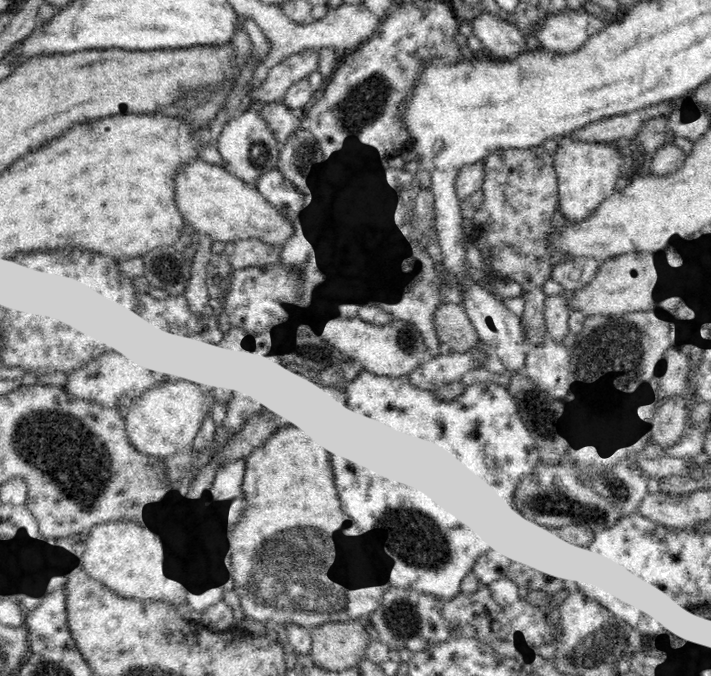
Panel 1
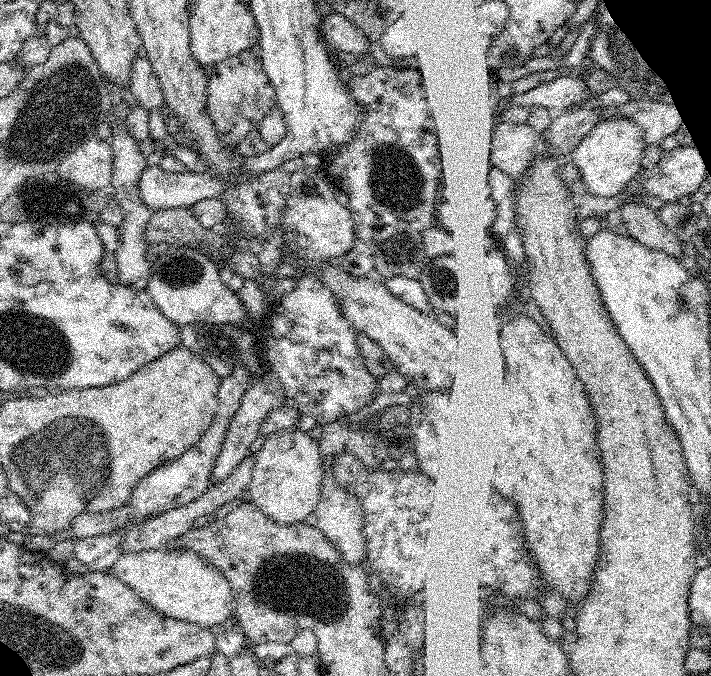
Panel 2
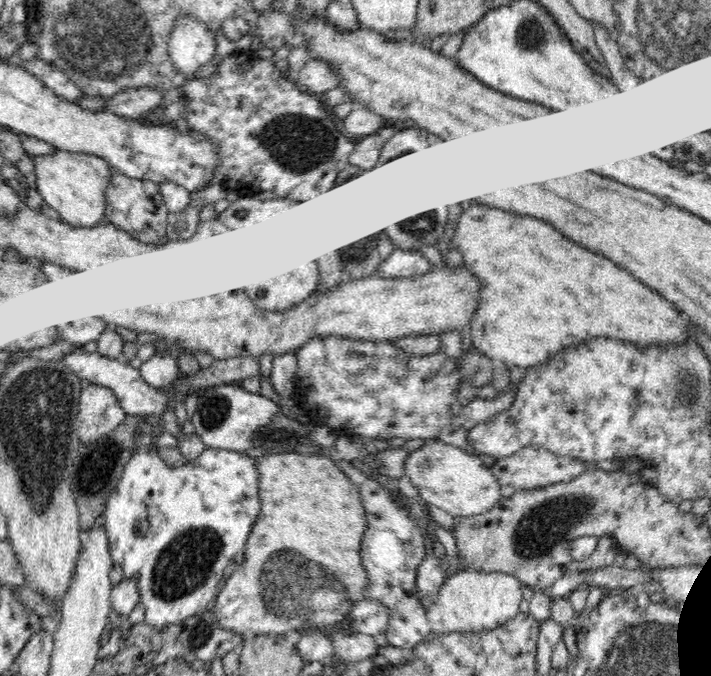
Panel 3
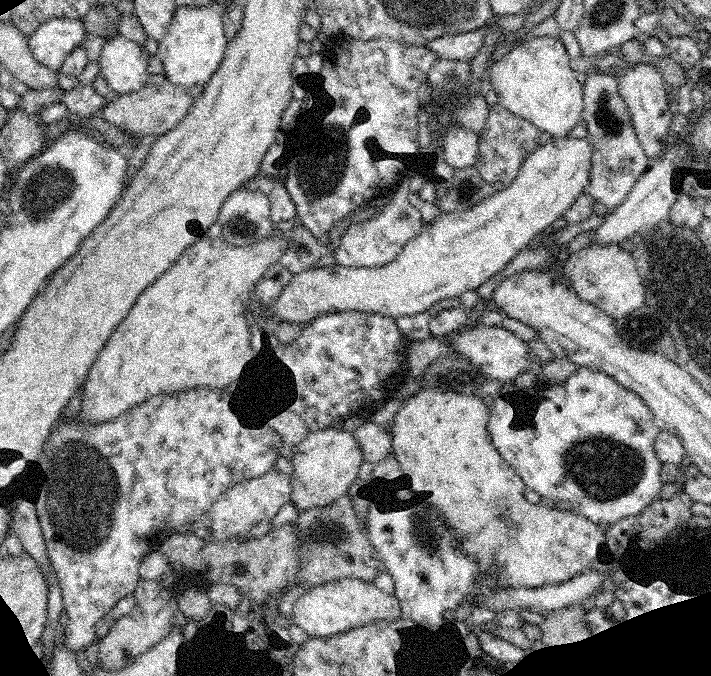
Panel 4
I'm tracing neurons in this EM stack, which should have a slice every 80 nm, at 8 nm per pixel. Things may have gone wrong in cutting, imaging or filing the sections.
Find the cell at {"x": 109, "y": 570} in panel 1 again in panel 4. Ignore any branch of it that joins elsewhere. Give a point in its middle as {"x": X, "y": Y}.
{"x": 330, "y": 609}

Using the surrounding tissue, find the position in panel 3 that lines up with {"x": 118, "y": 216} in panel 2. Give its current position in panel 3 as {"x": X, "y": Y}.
{"x": 146, "y": 421}

